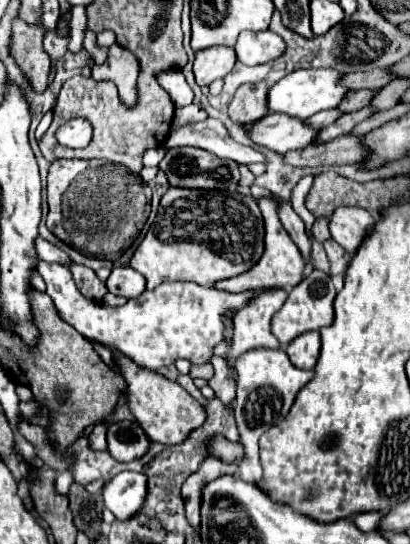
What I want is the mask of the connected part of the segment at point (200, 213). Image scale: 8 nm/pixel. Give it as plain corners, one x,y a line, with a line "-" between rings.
169,188
161,198
159,216
151,224
147,236
135,250
129,266
141,272
147,280
147,288
155,288
165,280
189,280
203,286
211,286
219,280
227,280
251,270
259,256
263,256
263,216
253,196
243,196
233,190
191,190

